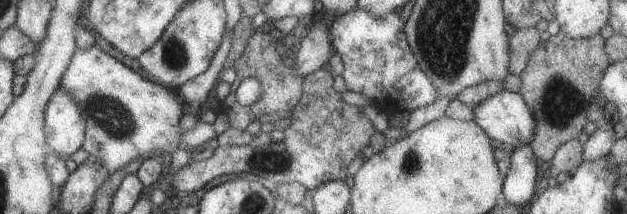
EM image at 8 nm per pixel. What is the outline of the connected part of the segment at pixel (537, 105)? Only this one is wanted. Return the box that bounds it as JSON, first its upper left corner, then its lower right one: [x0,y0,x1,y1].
[519,31,611,161]

